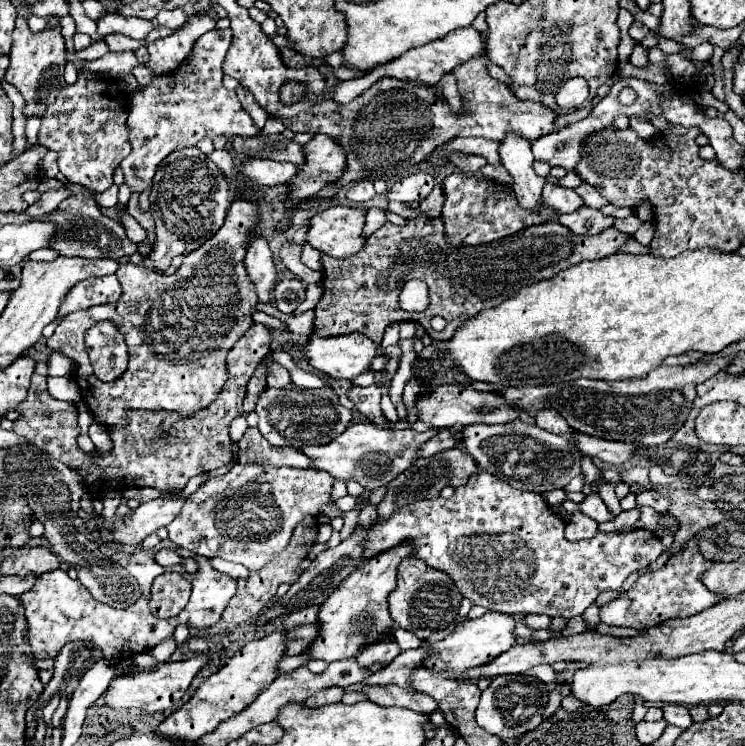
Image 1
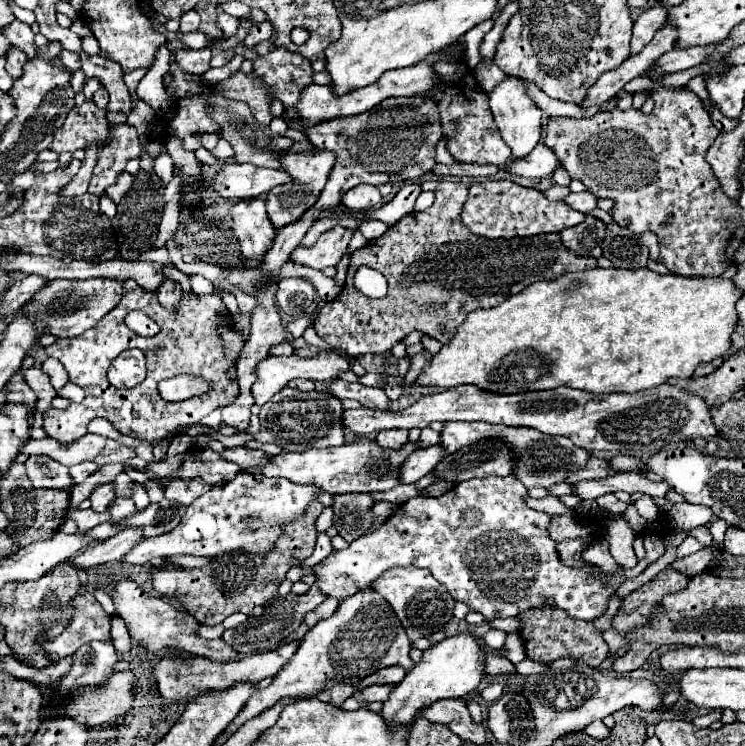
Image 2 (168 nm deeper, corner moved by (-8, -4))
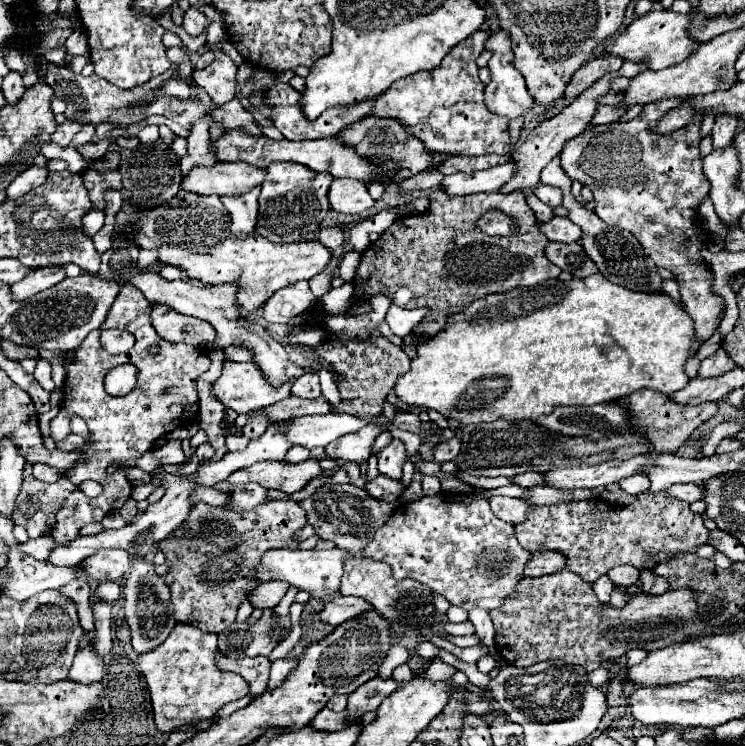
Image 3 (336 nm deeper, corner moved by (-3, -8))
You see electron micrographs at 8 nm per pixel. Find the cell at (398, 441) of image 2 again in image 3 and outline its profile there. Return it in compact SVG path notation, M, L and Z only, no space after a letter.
M392 438L392 442L378 452L378 470L390 478L402 478L404 460L406 460L404 442L398 438Z

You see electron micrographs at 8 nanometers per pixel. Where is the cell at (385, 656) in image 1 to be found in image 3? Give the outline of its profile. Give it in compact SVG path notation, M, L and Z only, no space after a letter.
M374 678L362 684L358 692L352 692L348 696L348 712L350 712L350 722L360 722L362 714L368 710L376 710L378 704L386 696L390 696L398 688L398 682L394 678Z

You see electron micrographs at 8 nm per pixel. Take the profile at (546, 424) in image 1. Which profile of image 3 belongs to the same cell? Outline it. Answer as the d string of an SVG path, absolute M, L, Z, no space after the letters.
M616 566L616 568L612 568L612 570L608 572L608 578L610 578L616 586L620 586L620 584L632 586L632 584L638 582L638 576L640 576L638 568L632 568L632 566Z

